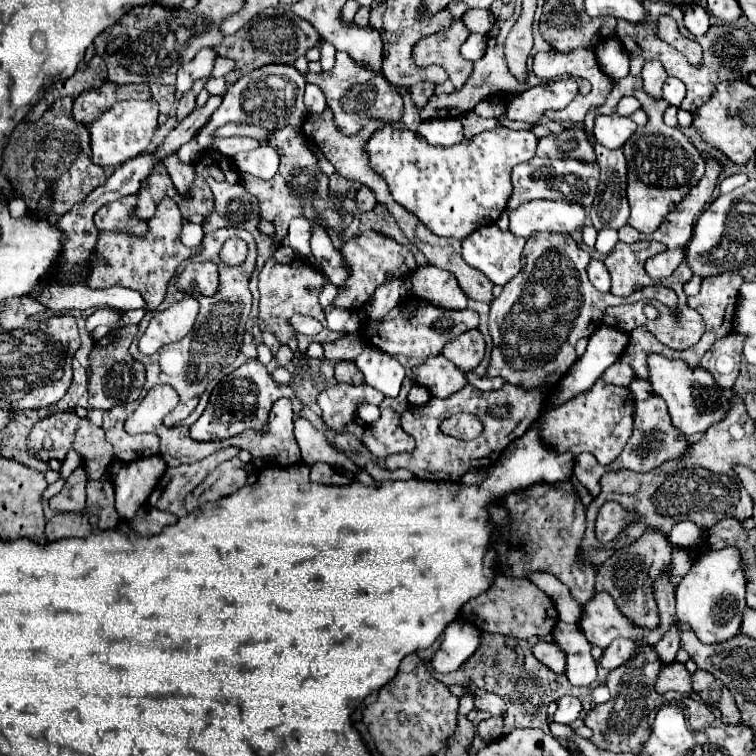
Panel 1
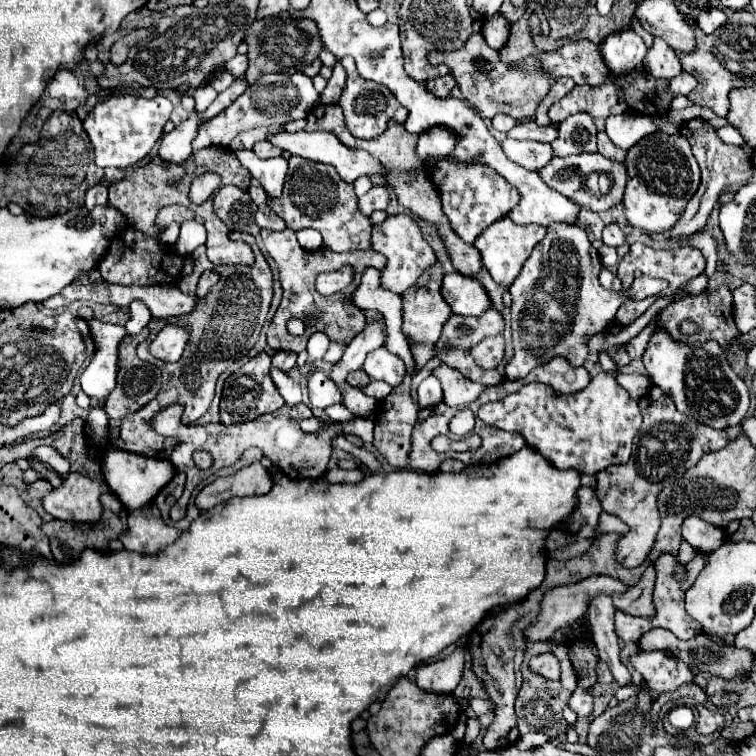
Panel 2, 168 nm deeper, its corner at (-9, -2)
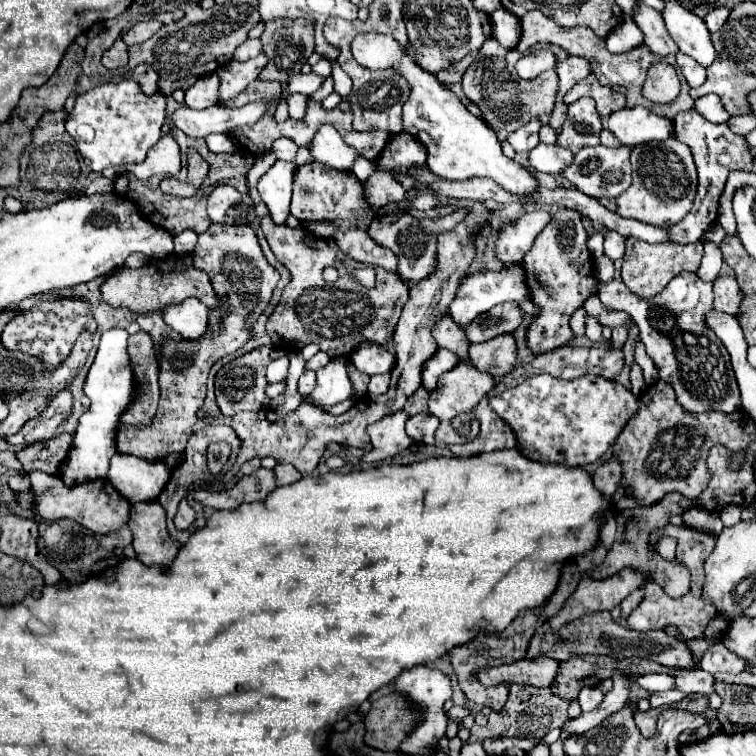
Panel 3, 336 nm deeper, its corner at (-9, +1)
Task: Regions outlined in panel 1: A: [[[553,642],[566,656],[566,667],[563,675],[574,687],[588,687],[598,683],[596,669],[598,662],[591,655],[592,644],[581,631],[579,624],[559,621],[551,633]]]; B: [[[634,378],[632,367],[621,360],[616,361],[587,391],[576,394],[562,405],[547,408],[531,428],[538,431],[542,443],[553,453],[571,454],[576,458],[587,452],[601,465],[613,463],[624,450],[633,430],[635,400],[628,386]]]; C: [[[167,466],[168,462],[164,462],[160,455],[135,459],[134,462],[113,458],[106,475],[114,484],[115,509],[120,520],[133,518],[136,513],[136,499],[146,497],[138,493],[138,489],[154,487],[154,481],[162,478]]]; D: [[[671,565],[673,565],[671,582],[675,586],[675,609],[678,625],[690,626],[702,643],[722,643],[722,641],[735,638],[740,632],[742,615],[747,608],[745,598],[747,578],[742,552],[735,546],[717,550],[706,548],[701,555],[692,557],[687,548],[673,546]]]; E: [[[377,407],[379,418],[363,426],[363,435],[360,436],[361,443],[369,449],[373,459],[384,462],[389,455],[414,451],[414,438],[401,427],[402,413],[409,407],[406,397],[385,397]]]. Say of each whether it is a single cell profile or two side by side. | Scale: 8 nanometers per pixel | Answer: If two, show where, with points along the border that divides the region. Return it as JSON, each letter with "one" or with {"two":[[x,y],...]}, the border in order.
{"A":"one","B":{"two":[[600,379],[614,384],[627,387]]},"C":"one","D":{"two":[[694,557],[691,567],[677,586]]},"E":"one"}

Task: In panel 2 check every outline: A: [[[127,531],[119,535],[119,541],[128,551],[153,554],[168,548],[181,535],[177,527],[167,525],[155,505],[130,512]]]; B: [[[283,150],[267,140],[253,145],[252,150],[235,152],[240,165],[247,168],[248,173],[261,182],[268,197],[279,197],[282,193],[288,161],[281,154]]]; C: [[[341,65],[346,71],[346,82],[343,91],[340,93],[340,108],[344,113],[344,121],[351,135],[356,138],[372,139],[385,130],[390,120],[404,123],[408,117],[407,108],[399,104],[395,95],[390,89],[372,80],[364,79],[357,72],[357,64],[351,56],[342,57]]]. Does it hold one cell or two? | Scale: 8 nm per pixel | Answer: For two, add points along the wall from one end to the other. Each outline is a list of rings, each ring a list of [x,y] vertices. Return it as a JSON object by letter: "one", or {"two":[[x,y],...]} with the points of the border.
{"A":"one","B":{"two":[[251,150],[264,158],[275,155],[280,156]]},"C":"one"}

